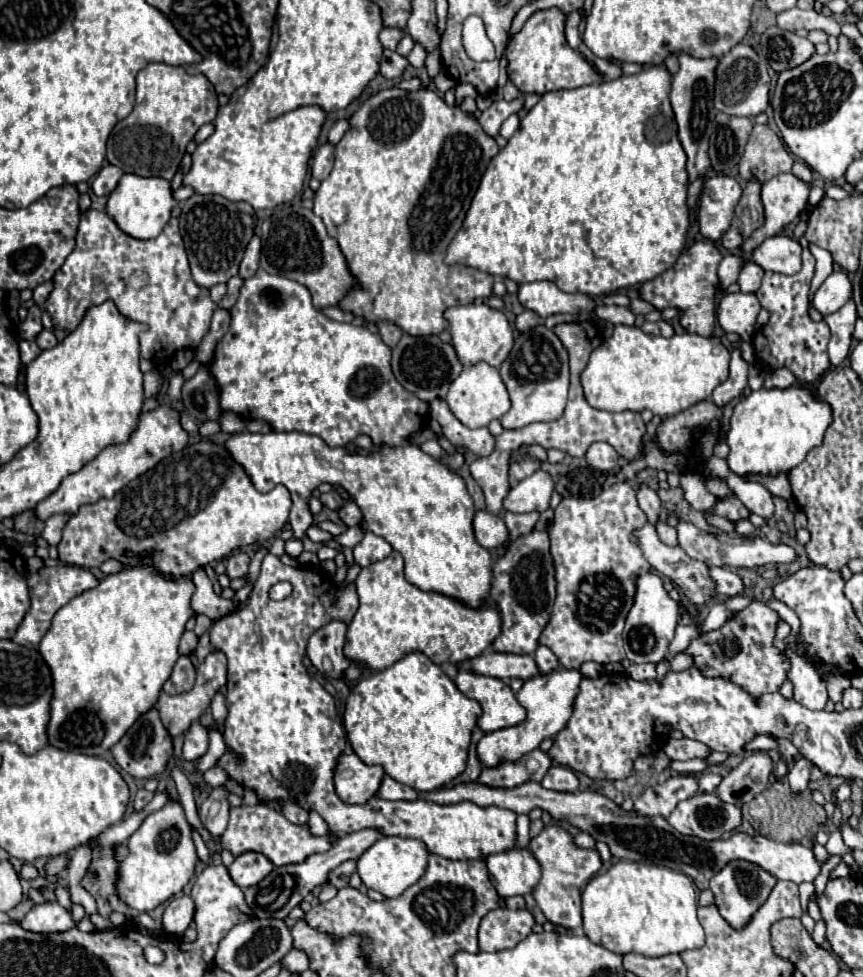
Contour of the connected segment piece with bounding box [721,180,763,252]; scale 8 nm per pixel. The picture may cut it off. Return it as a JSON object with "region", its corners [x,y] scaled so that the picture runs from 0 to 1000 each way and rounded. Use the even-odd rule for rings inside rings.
{"region":[[[868,184],[866,190],[861,192],[861,201],[852,213],[849,227],[845,235],[835,242],[835,252],[840,256],[854,256],[859,248],[884,229],[884,211],[882,211],[882,186],[879,184]]]}

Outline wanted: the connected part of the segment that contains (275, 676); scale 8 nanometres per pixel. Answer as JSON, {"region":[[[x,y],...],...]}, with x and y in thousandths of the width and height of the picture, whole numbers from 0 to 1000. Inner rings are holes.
{"region":[[[309,565],[300,592],[293,598],[289,620],[270,624],[265,631],[258,631],[244,643],[244,659],[261,667],[265,678],[263,688],[263,735],[261,735],[261,772],[251,778],[251,784],[258,786],[265,796],[282,802],[284,807],[293,809],[305,823],[326,823],[326,819],[344,821],[351,829],[365,829],[381,845],[381,850],[390,856],[400,856],[407,852],[416,852],[421,847],[435,847],[441,856],[465,856],[465,858],[481,858],[488,860],[499,874],[513,876],[518,880],[546,880],[546,878],[562,878],[567,874],[576,874],[590,870],[599,862],[597,852],[597,837],[599,833],[578,825],[553,825],[548,821],[530,821],[530,823],[506,823],[497,819],[479,819],[479,821],[451,821],[451,819],[428,819],[423,823],[400,823],[390,817],[386,805],[386,790],[390,784],[393,774],[402,764],[400,747],[395,737],[390,735],[388,716],[379,706],[372,706],[372,700],[356,690],[349,673],[353,671],[353,659],[360,647],[372,643],[384,635],[400,635],[407,637],[414,624],[414,608],[411,600],[407,598],[400,606],[384,600],[384,592],[379,585],[363,583],[363,581],[346,581],[337,577],[328,577],[319,567]],[[326,594],[340,598],[337,610],[326,616],[312,614],[312,602]]]}

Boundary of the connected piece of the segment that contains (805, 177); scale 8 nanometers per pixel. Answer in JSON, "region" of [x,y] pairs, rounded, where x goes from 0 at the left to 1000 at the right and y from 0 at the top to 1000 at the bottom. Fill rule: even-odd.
{"region":[[[924,164],[924,166],[919,168],[919,178],[921,178],[924,182],[928,182],[930,186],[935,186],[935,188],[940,188],[940,186],[942,186],[942,180],[940,180],[937,170],[935,170],[933,166],[928,166],[928,164]]]}

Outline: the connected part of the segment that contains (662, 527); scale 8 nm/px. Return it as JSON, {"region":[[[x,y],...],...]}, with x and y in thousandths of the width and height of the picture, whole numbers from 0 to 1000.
{"region":[[[768,532],[761,534],[761,547],[764,547],[766,555],[771,555],[773,559],[782,559],[784,557],[784,545],[782,545],[782,540],[771,536]]]}

